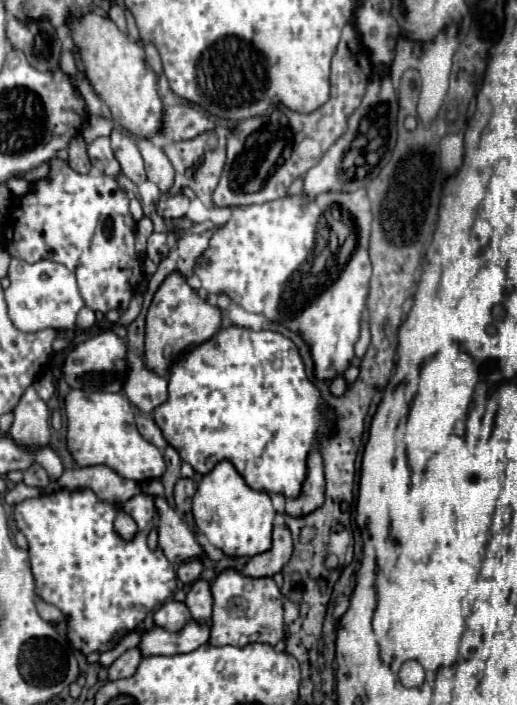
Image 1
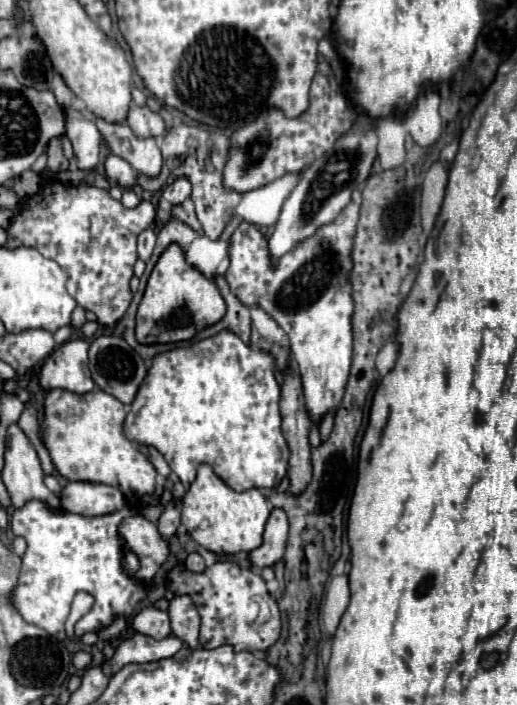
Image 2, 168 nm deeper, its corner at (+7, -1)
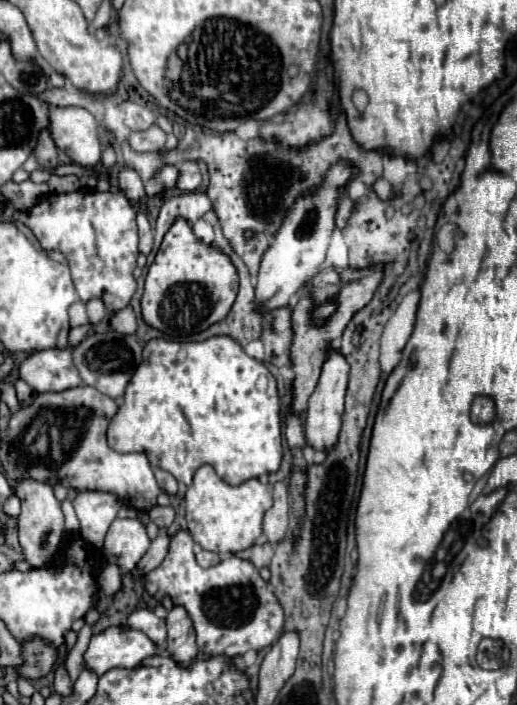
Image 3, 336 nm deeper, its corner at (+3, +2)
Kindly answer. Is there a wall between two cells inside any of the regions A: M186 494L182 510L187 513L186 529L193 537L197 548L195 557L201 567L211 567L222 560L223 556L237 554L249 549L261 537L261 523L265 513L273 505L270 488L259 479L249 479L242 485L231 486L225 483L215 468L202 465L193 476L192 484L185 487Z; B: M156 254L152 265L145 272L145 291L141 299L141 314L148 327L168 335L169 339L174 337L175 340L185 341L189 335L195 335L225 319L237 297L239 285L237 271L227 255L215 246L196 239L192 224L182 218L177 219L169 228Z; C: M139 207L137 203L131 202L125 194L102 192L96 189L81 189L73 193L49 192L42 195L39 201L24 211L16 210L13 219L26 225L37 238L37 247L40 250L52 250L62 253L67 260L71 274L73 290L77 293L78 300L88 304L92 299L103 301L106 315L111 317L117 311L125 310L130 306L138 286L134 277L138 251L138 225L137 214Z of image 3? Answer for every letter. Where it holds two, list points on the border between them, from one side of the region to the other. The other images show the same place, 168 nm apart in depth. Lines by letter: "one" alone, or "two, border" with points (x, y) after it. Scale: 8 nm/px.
A: two, border (197, 547), (213, 550), (223, 555)
B: one
C: one

